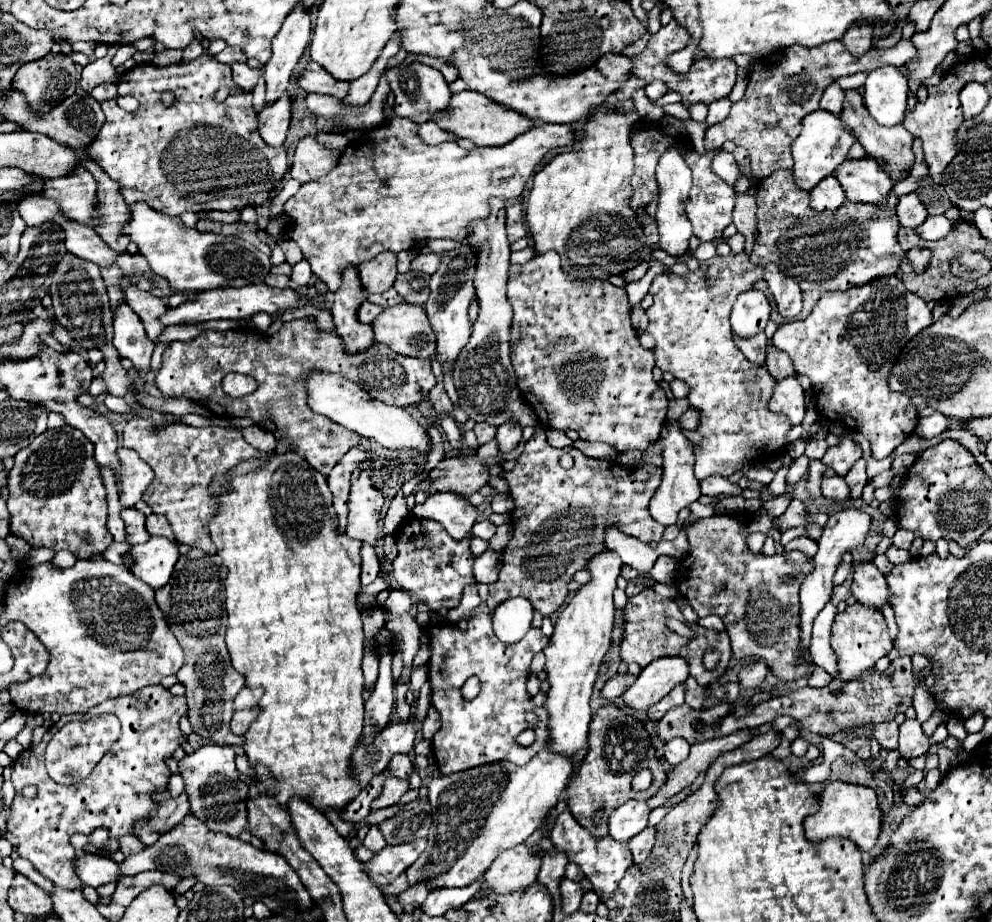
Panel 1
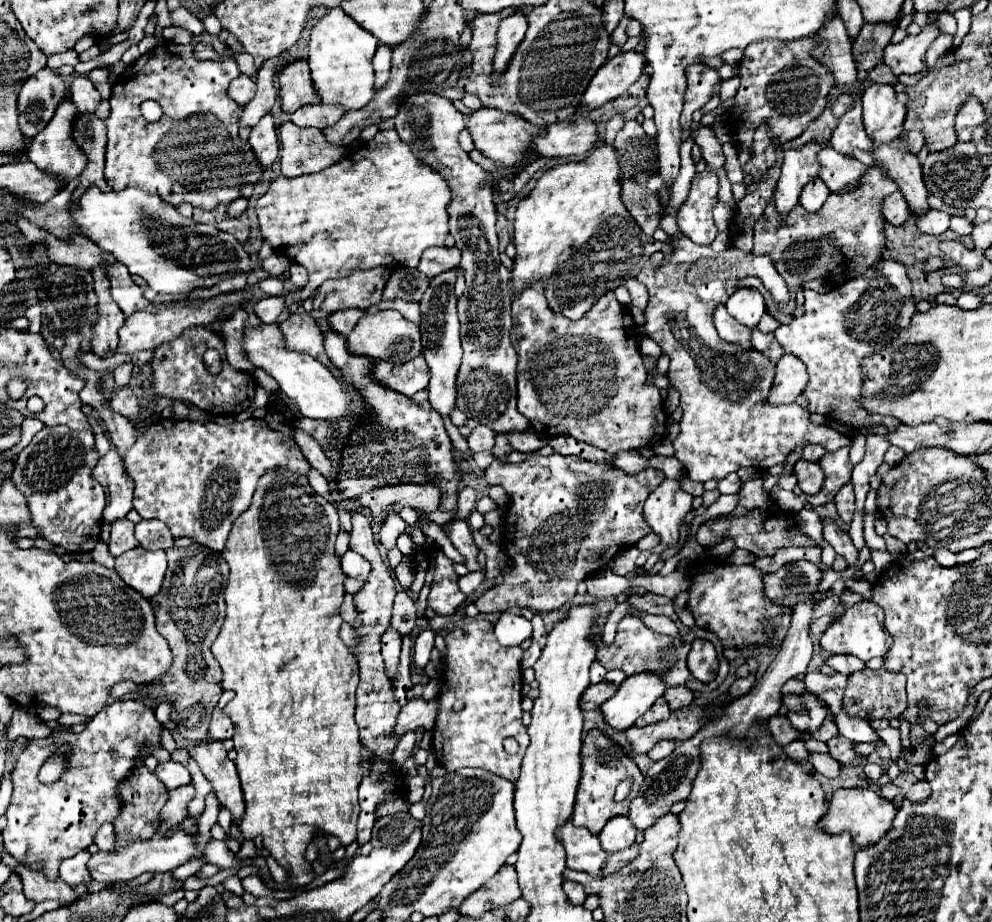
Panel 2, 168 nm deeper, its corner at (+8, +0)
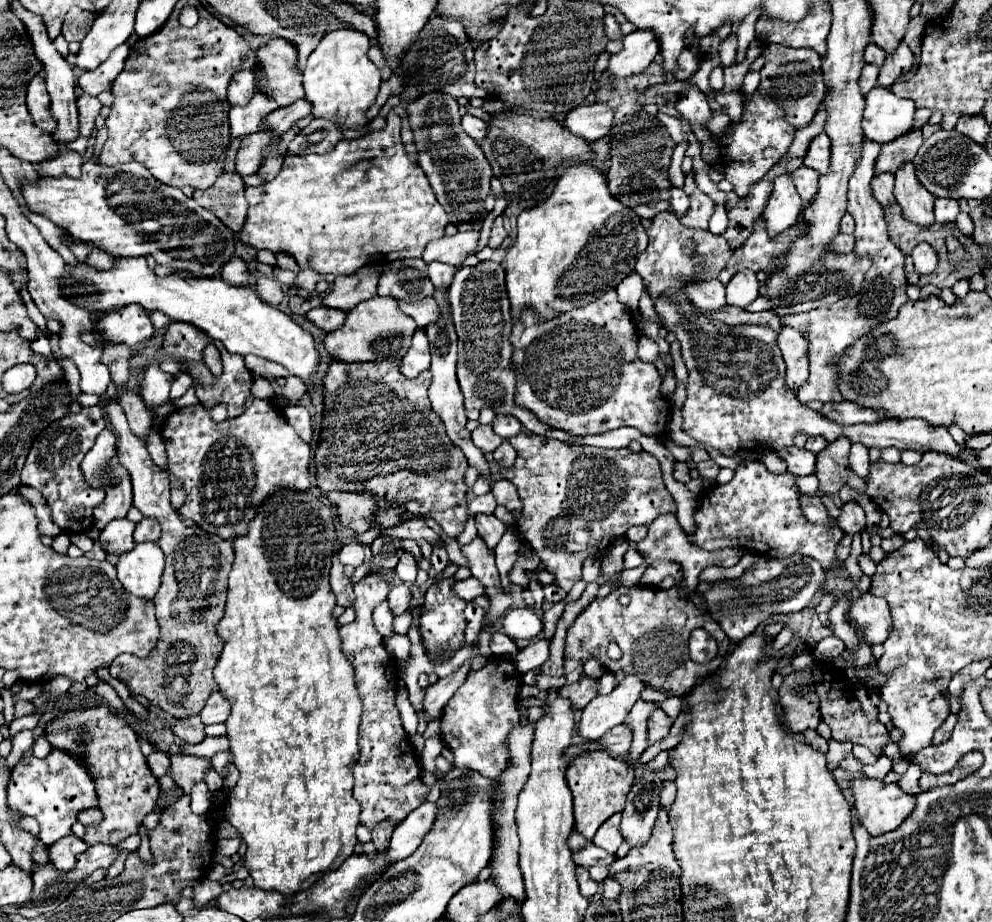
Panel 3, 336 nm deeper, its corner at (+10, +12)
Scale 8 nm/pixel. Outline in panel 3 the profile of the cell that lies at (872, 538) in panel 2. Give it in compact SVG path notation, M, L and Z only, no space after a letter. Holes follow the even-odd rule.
M841 436L835 442L817 454L815 476L819 478L819 492L821 494L835 494L843 486L851 486L859 494L865 494L865 480L859 478L849 466L849 440Z

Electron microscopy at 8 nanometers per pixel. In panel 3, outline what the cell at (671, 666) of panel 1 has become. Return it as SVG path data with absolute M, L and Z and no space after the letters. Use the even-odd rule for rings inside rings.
M625 676L611 694L597 696L591 700L581 714L579 720L579 734L585 740L599 740L605 736L613 726L621 724L633 704L639 700L645 684L635 676Z

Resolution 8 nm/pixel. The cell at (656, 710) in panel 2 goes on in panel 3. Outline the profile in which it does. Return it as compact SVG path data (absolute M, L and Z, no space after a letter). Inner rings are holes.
M637 700L633 710L629 712L629 716L625 718L625 724L629 724L633 730L633 744L629 750L631 758L639 758L641 752L647 748L647 720L649 720L651 712L655 712L657 708L659 706L655 702Z

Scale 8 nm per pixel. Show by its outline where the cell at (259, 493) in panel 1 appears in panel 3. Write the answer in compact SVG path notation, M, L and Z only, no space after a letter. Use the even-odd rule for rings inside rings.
M277 488L269 498L263 500L253 520L247 522L247 534L235 536L233 540L235 560L229 572L229 590L227 590L227 604L221 622L217 624L217 636L223 640L223 652L217 660L213 670L215 682L223 696L231 702L231 716L227 718L227 738L231 744L233 762L239 768L239 782L235 790L229 794L229 806L225 808L227 820L237 828L247 844L245 852L245 866L255 880L257 888L277 890L281 894L293 894L299 890L309 888L321 874L339 868L347 856L353 854L357 844L355 828L359 824L359 804L353 798L353 764L359 756L359 718L361 718L361 700L355 688L355 674L353 666L345 658L339 640L339 624L333 616L333 608L337 606L335 594L329 586L329 568L331 568L331 554L335 550L335 512L327 506L319 496L311 490L293 490L293 488Z

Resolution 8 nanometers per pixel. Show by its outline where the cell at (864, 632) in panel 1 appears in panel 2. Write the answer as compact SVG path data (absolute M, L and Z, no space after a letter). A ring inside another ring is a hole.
M863 600L859 604L853 604L835 624L831 624L825 630L821 646L827 654L853 654L863 662L875 656L885 656L885 652L891 646L891 636L883 626L883 608L877 606L873 600Z

